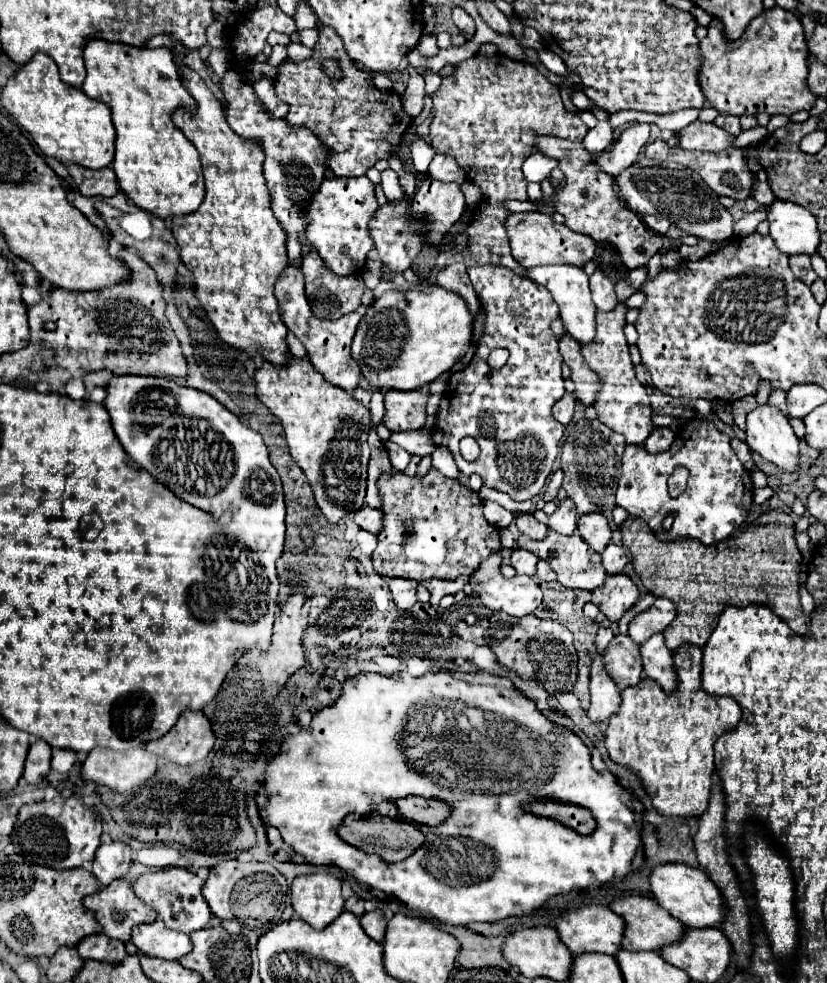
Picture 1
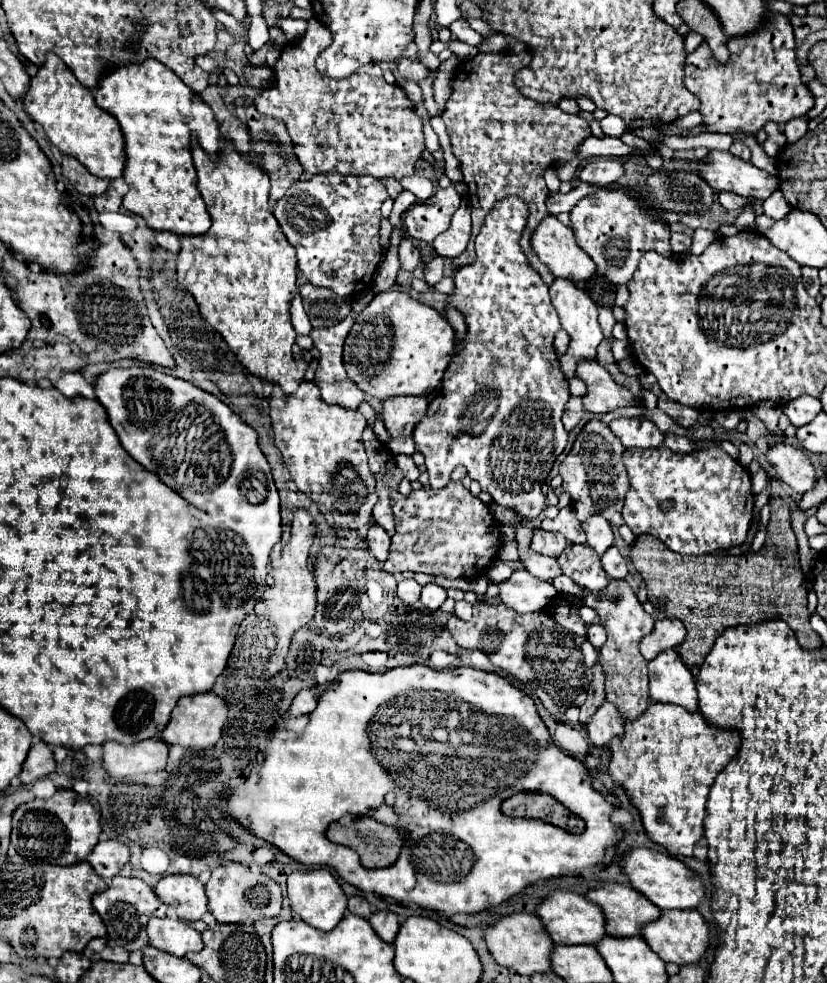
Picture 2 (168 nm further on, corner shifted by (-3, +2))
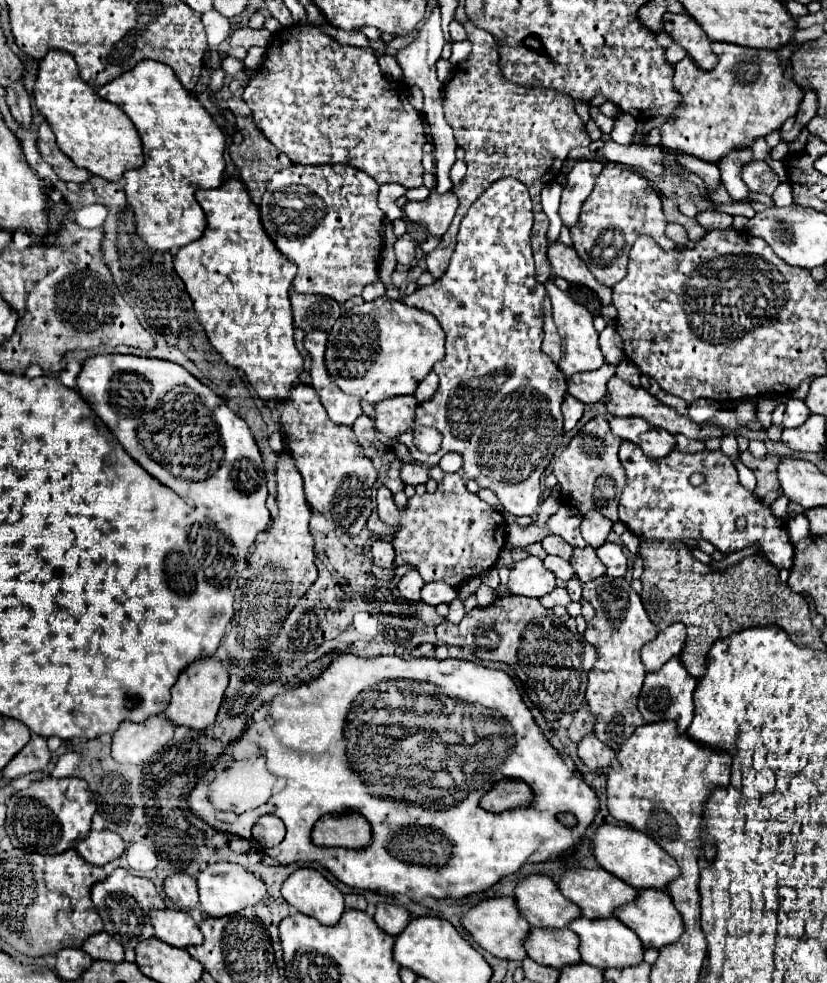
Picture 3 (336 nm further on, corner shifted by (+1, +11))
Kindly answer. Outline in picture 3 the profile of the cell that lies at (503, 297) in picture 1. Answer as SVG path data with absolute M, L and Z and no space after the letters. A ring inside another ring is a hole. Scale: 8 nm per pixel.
M515 178L497 180L473 202L467 216L461 220L457 246L447 272L431 286L417 288L413 294L403 296L407 306L433 314L447 336L445 358L433 366L433 372L439 376L439 388L431 400L417 406L415 414L415 424L433 426L443 434L443 444L437 454L423 454L413 446L413 432L403 432L397 440L425 466L437 466L447 452L461 454L465 476L479 482L481 488L493 490L499 496L503 510L511 516L533 516L543 500L539 480L561 444L561 402L567 394L565 376L559 372L557 364L541 352L541 302L547 292L535 280L529 240L531 226L533 212L527 186ZM525 432L533 432L533 436L523 438Z

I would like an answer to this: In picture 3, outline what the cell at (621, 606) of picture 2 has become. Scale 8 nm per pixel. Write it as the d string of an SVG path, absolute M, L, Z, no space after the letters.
M601 576L599 580L583 584L583 600L591 602L595 608L595 618L587 624L583 636L597 650L597 660L589 672L585 700L589 712L595 716L595 736L617 752L635 728L643 724L643 716L637 710L637 698L645 678L639 650L657 638L657 628L649 620L639 594L625 578Z

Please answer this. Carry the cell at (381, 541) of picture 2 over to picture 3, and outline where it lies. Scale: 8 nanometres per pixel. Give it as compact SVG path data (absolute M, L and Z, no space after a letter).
M375 540L373 546L371 546L371 556L373 556L373 562L375 562L379 568L393 568L395 552L393 552L393 546L391 546L389 542Z

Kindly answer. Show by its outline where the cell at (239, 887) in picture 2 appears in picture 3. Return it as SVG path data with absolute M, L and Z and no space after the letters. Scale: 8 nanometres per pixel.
M217 862L207 866L197 878L199 882L199 902L203 906L203 912L213 918L221 918L227 914L235 914L247 906L255 906L257 902L263 900L267 888L261 878L253 876L239 864L229 864L229 862Z

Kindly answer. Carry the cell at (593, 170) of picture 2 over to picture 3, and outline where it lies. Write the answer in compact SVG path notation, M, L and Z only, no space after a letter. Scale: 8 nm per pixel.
M577 160L567 174L569 184L563 188L561 196L561 206L559 206L559 216L563 220L563 226L571 228L579 220L581 204L583 200L591 194L595 176L599 176L599 170L603 168L601 162L595 160Z

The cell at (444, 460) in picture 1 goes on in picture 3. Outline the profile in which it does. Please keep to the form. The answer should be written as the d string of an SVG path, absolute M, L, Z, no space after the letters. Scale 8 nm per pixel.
M455 452L445 454L445 456L441 458L441 462L439 462L439 468L441 468L443 472L457 472L457 470L461 470L461 456L455 454Z

